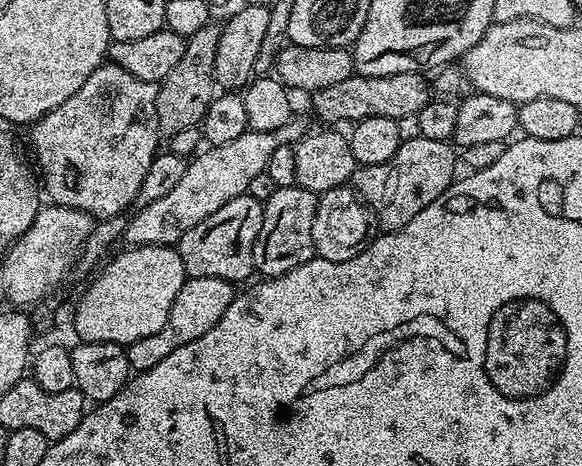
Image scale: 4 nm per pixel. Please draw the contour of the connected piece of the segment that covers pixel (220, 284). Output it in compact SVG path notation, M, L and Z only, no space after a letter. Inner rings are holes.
M187 277L176 295L176 303L172 303L172 311L168 311L168 323L164 323L164 327L160 327L156 335L148 335L125 346L131 370L138 373L148 371L156 367L160 359L168 359L168 355L172 355L176 347L184 347L184 343L192 343L192 339L200 339L204 331L212 331L212 327L220 323L220 315L224 315L224 311L228 311L228 307L234 302L235 296L235 286L224 279Z

